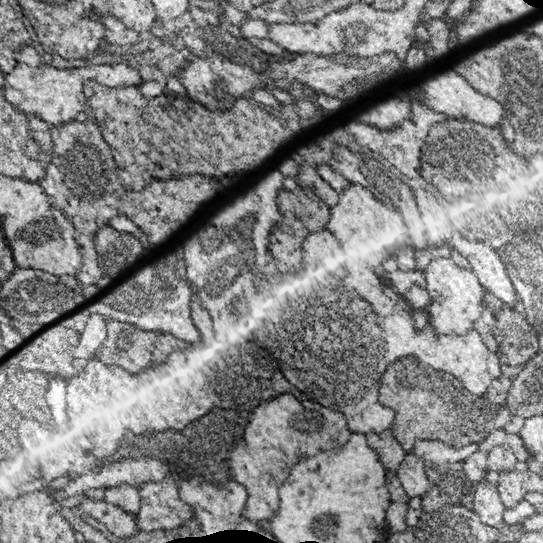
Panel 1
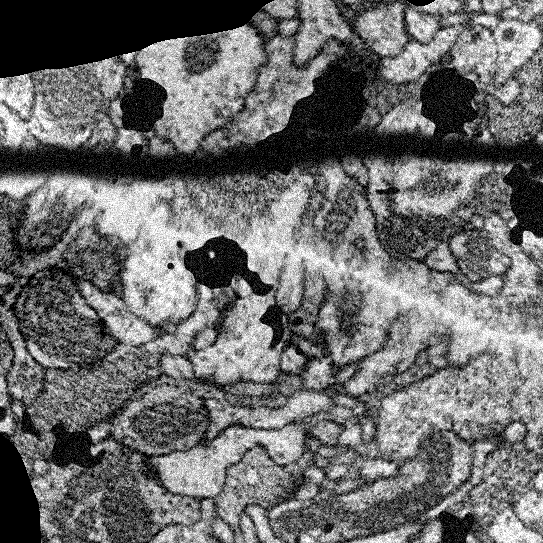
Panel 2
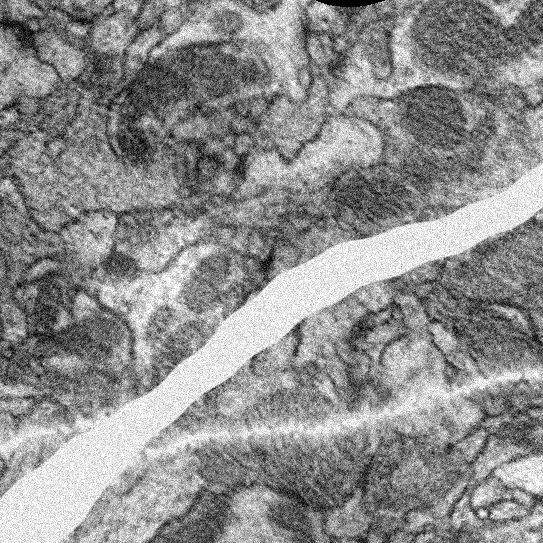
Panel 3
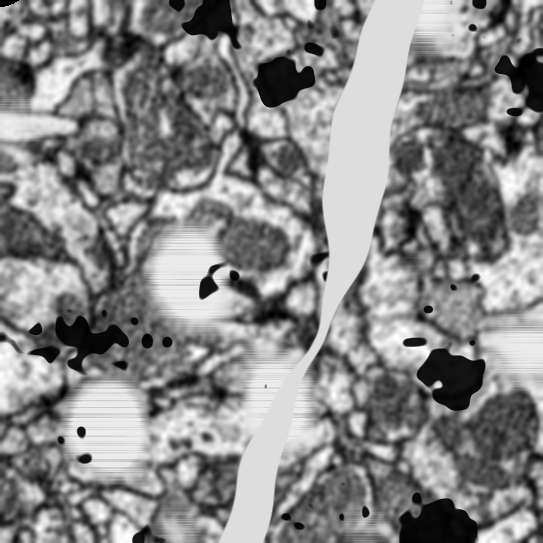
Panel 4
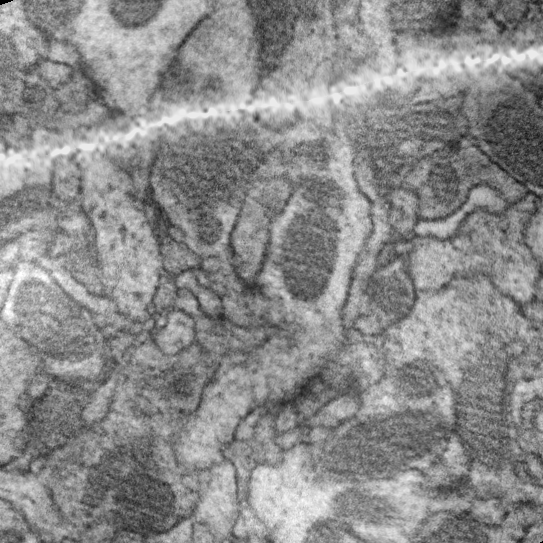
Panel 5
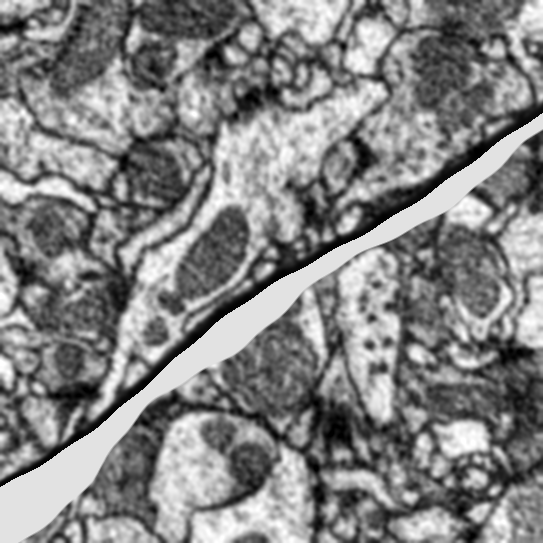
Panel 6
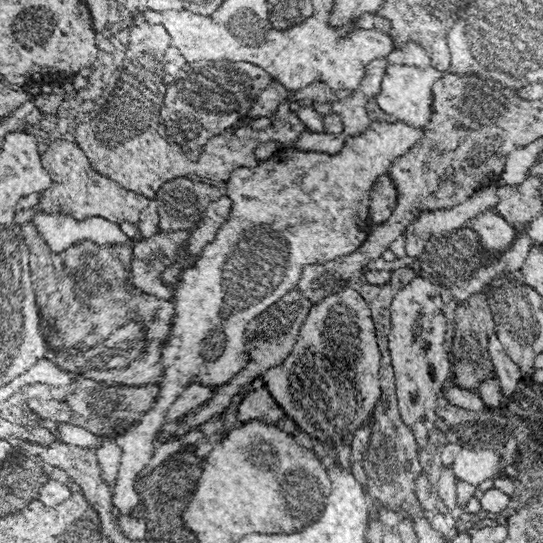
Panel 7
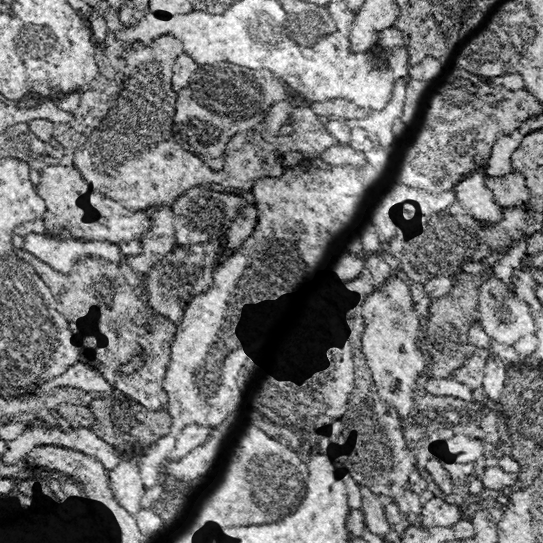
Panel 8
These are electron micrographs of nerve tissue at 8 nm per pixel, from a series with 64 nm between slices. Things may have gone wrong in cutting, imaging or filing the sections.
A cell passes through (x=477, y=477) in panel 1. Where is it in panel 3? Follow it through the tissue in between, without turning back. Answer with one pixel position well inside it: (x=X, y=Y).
(x=457, y=514)

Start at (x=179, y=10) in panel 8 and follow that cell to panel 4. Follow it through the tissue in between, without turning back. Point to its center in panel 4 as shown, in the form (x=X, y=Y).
(x=528, y=117)

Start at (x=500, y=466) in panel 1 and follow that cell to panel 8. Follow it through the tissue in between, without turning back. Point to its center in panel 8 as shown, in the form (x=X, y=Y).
(x=458, y=474)

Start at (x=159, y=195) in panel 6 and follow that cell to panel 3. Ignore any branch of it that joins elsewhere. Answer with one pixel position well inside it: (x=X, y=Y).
(x=136, y=227)

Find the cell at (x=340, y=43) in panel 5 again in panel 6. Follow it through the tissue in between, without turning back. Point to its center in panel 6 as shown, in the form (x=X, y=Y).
(x=41, y=417)

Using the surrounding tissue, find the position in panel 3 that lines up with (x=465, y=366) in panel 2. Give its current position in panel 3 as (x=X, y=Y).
(x=105, y=207)

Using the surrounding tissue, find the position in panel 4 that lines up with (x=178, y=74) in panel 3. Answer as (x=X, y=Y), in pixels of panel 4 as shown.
(x=469, y=184)

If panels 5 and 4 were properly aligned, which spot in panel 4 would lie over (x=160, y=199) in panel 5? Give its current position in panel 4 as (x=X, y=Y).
(x=162, y=380)

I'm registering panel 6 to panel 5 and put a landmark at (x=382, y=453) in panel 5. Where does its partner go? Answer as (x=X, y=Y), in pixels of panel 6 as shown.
(x=201, y=1)

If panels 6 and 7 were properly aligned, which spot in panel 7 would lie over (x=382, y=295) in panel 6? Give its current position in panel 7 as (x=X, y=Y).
(x=435, y=330)

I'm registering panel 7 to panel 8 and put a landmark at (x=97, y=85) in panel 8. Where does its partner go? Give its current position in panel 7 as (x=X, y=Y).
(x=96, y=74)

